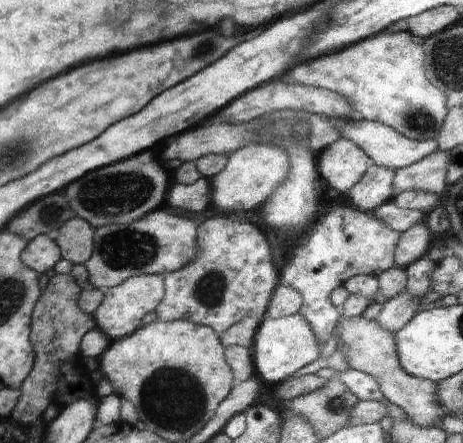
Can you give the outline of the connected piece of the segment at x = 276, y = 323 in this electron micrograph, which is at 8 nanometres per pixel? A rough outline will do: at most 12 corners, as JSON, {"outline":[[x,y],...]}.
{"outline":[[299,312],[261,321],[252,346],[262,382],[278,385],[318,360]]}

